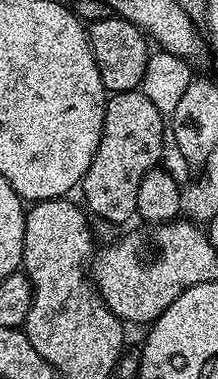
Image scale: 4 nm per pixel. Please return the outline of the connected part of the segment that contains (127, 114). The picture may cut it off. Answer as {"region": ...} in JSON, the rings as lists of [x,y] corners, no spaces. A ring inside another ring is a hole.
{"region":[[[140,89],[113,93],[105,100],[102,139],[82,182],[83,204],[93,218],[128,221],[137,216],[138,183],[142,175],[161,164],[165,128],[166,117]]]}

